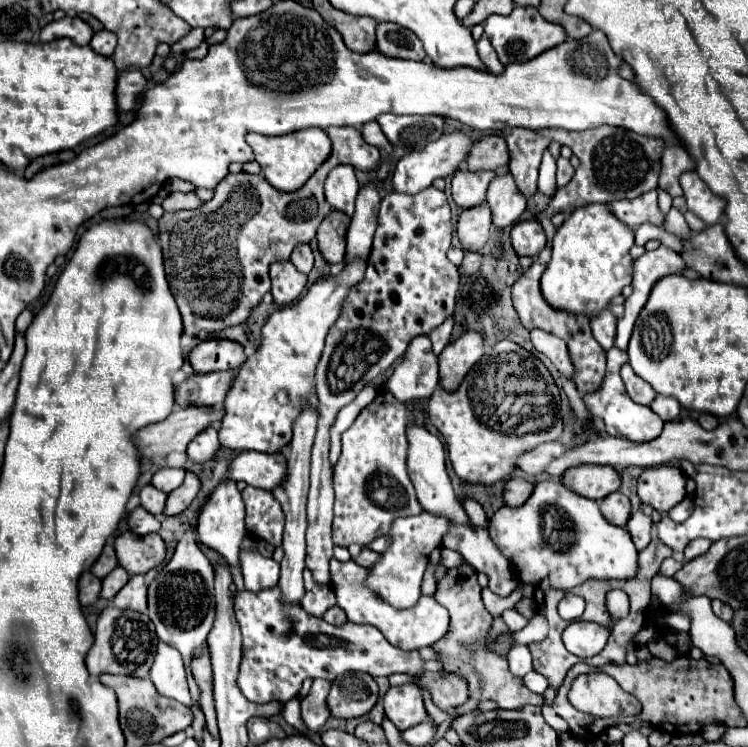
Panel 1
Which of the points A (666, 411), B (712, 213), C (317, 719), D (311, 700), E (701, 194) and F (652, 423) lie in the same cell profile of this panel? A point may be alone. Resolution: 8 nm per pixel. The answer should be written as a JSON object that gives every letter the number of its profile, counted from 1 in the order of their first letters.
{"A":1,"B":2,"C":3,"D":3,"E":2,"F":4}

